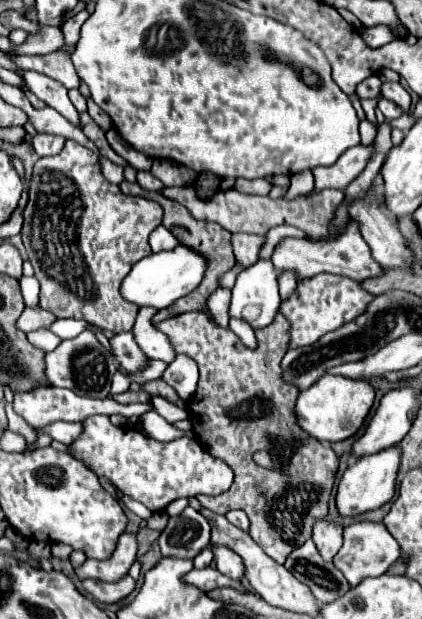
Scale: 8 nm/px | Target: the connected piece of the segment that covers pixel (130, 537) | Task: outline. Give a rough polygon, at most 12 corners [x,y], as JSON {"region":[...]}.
{"region":[[134,534],[118,538],[108,560],[86,560],[80,580],[118,582],[136,562]]}

